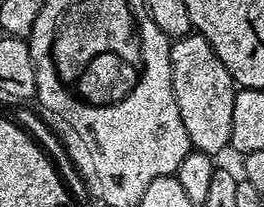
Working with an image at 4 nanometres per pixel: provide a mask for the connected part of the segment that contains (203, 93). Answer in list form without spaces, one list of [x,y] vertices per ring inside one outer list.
[[[190,33],[182,39],[176,40],[171,49],[171,61],[173,62],[173,88],[175,89],[175,101],[179,105],[179,117],[183,117],[183,129],[187,129],[189,146],[194,151],[202,151],[204,155],[220,156],[221,150],[226,150],[231,141],[231,112],[235,105],[235,86],[231,73],[227,73],[227,65],[215,57],[215,49],[202,35]]]

